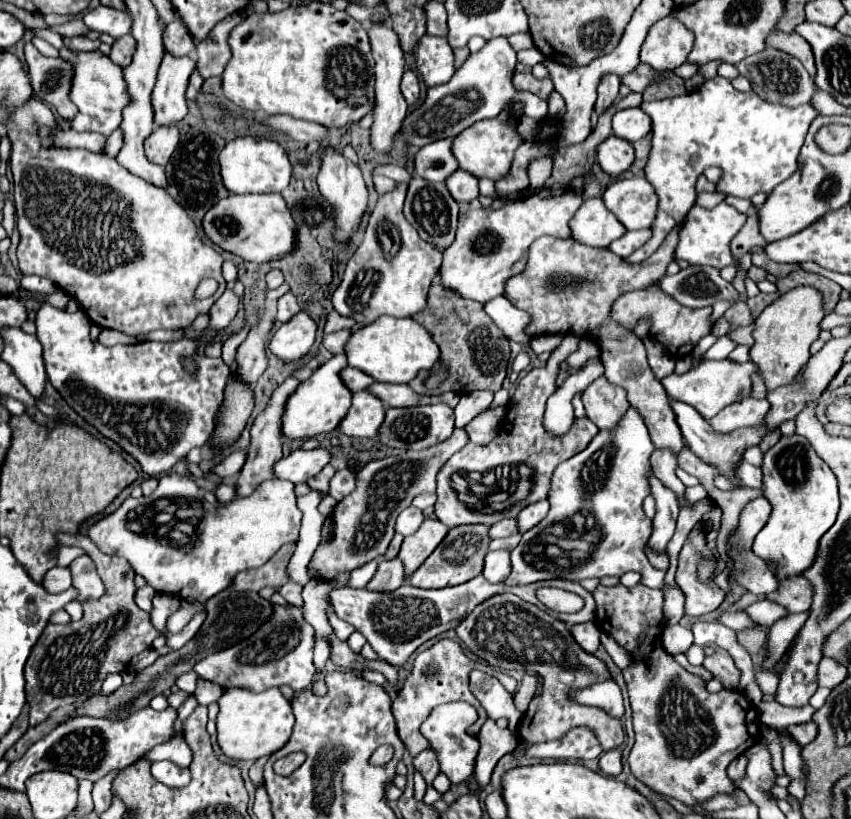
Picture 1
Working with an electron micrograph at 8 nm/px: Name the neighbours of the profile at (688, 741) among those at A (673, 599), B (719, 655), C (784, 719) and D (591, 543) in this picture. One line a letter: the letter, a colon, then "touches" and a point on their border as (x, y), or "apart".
A: touches (662, 607)
B: touches (731, 689)
C: touches (758, 716)
D: touches (650, 587)

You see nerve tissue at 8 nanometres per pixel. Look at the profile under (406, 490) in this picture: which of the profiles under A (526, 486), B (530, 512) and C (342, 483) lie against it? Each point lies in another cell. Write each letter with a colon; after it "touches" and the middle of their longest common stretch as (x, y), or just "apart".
A: touches (445, 464)
B: apart
C: touches (354, 489)

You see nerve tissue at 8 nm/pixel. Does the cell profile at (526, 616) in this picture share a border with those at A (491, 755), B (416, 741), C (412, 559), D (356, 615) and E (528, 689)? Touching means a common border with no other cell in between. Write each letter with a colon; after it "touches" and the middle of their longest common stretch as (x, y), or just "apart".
A: touches (517, 743)
B: touches (460, 642)
C: apart
D: touches (525, 601)
E: touches (536, 691)

